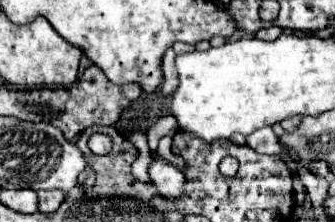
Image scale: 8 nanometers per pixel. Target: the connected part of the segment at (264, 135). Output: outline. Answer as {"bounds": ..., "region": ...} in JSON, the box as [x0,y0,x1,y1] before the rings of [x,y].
{"bounds":[246,126,282,154],"region":[[[270,126],[260,128],[258,132],[252,132],[246,140],[248,140],[248,146],[256,152],[262,152],[262,154],[280,154],[282,152],[282,148],[278,146],[278,136],[272,132]]]}

